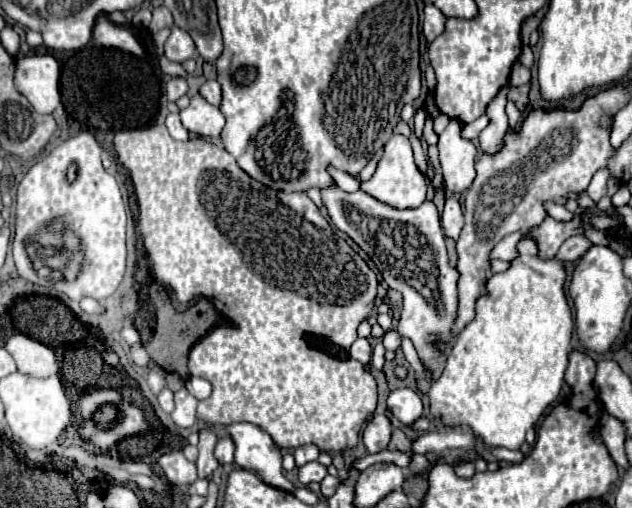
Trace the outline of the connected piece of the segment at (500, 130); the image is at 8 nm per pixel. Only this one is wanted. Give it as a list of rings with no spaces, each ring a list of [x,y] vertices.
[[[502,88],[498,96],[488,104],[486,116],[490,118],[490,124],[478,136],[478,146],[484,154],[496,154],[502,148],[504,136],[508,134],[508,116],[504,112],[504,106],[506,106],[506,88]]]

